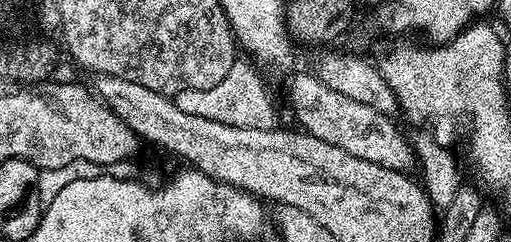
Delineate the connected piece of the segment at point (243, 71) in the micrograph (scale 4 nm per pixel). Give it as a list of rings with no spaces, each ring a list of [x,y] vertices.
[[[238,58],[218,85],[210,90],[183,90],[173,99],[181,110],[196,117],[245,129],[271,129],[279,120],[273,100],[258,73],[260,71],[248,59]]]

